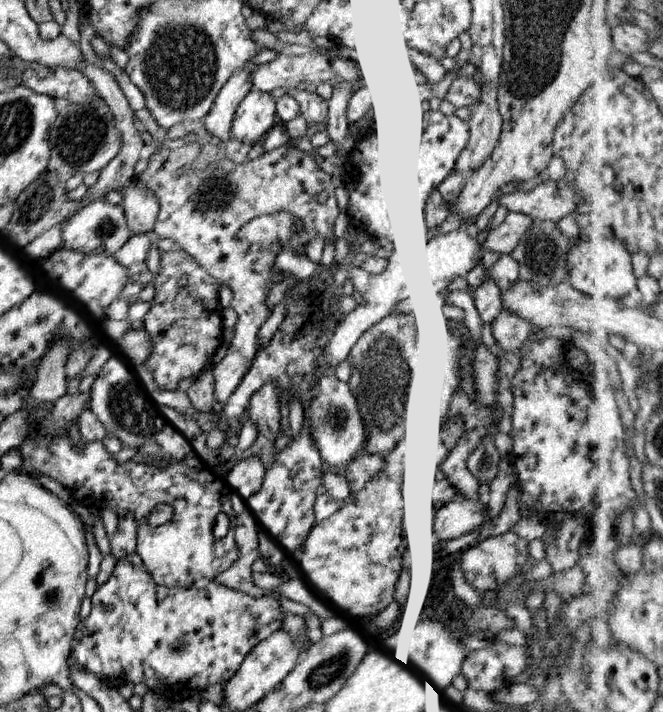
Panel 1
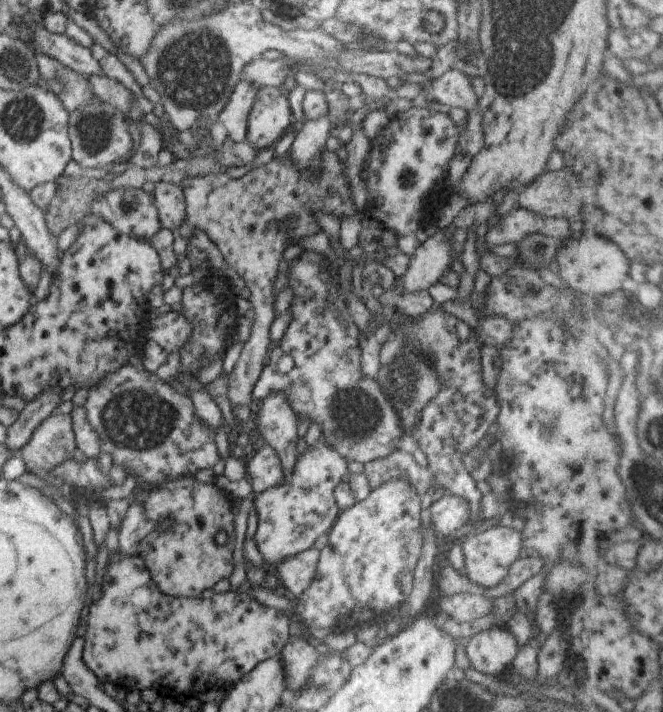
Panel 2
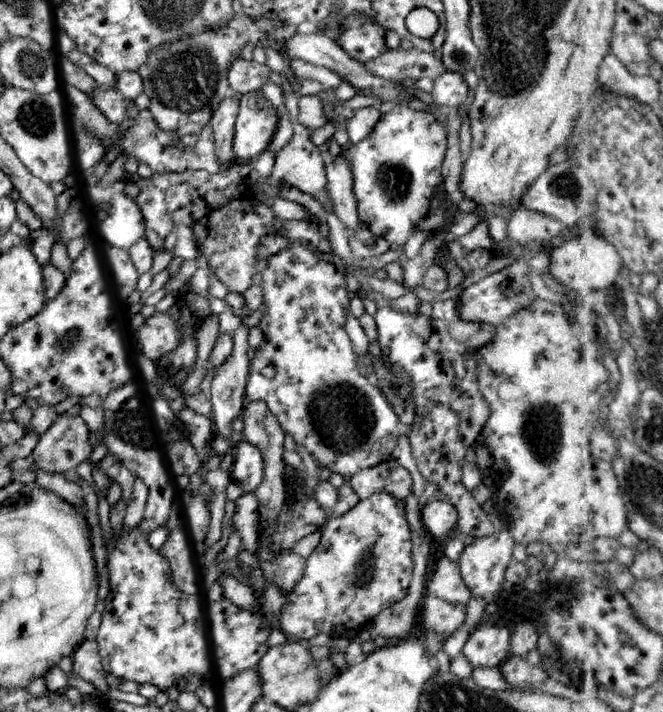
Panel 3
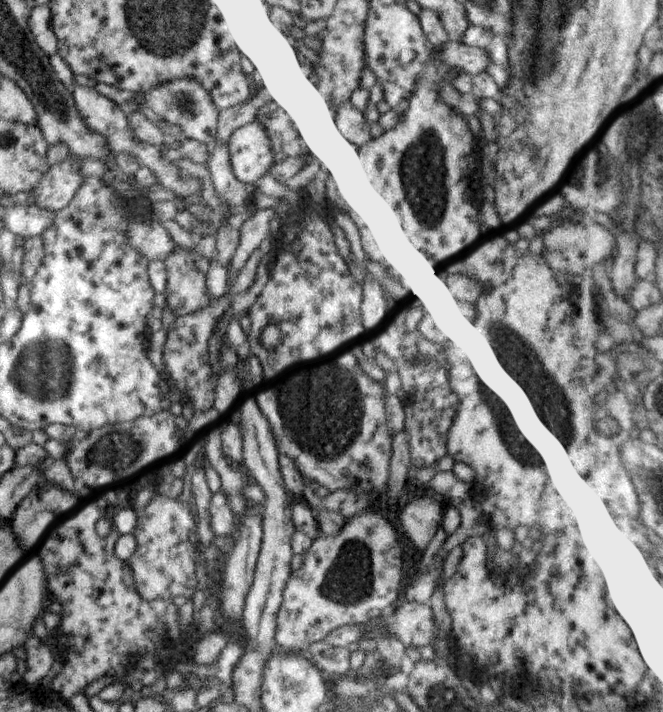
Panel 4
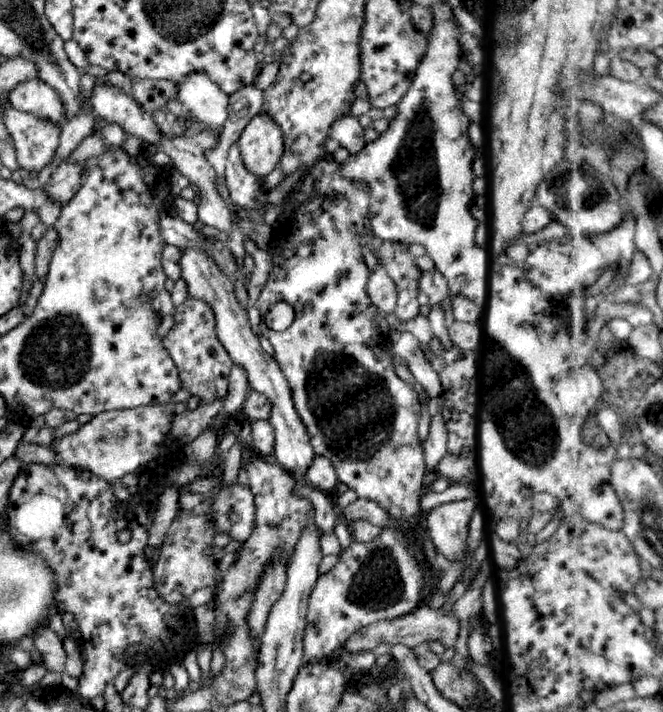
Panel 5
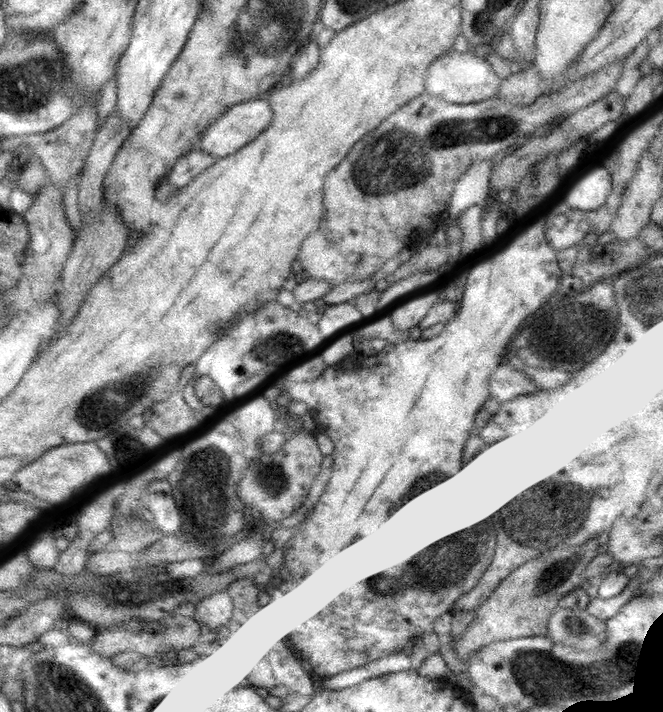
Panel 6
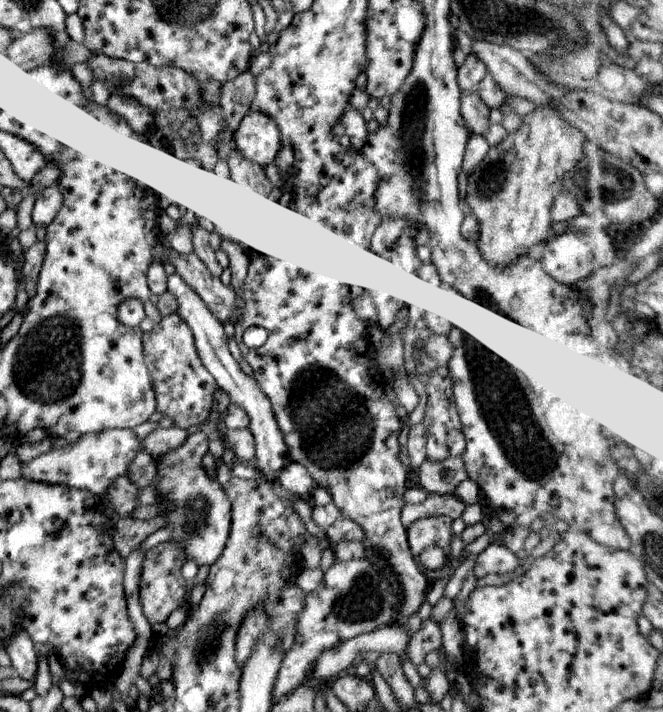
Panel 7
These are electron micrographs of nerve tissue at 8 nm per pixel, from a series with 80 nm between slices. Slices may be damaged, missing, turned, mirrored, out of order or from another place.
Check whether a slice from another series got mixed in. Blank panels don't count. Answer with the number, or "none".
6

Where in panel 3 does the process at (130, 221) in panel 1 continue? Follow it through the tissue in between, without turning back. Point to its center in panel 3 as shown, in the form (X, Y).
(157, 226)

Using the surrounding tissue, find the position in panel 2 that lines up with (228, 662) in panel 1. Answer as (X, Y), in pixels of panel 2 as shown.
(236, 671)

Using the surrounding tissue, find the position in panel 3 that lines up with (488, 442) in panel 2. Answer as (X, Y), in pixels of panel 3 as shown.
(480, 444)

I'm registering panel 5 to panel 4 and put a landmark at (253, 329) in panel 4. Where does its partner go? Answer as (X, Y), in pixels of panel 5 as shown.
(263, 310)

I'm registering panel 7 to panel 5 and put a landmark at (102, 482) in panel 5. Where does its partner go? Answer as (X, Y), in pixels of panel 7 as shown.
(86, 502)

